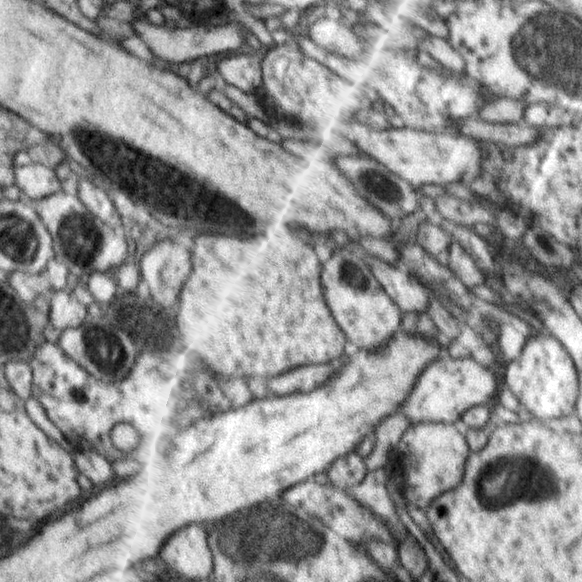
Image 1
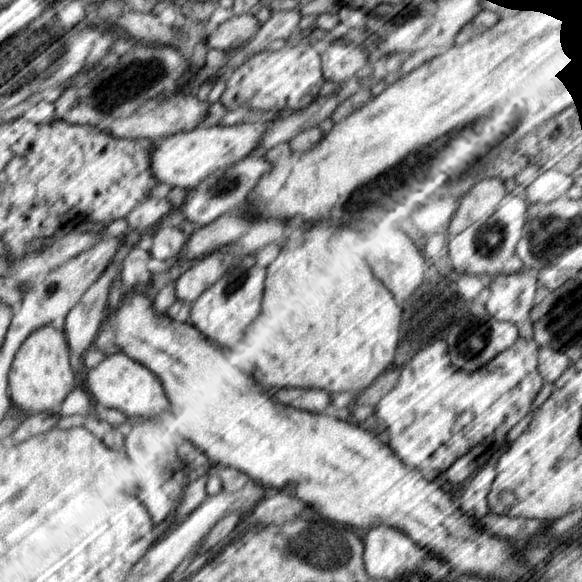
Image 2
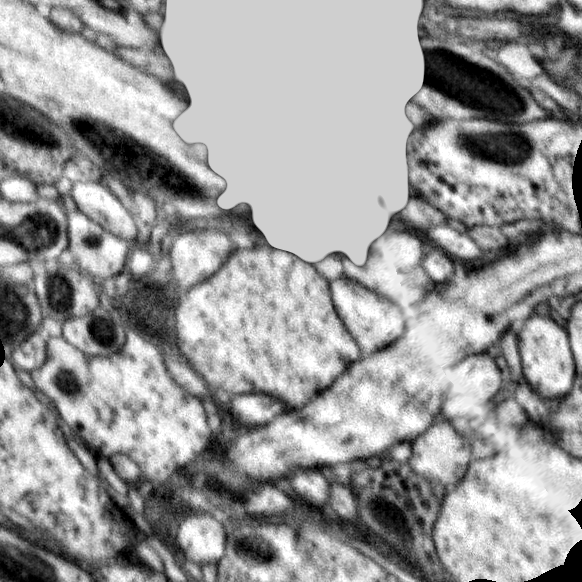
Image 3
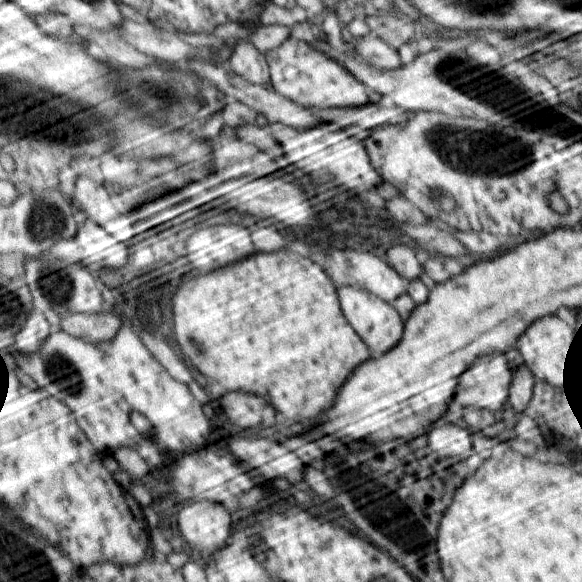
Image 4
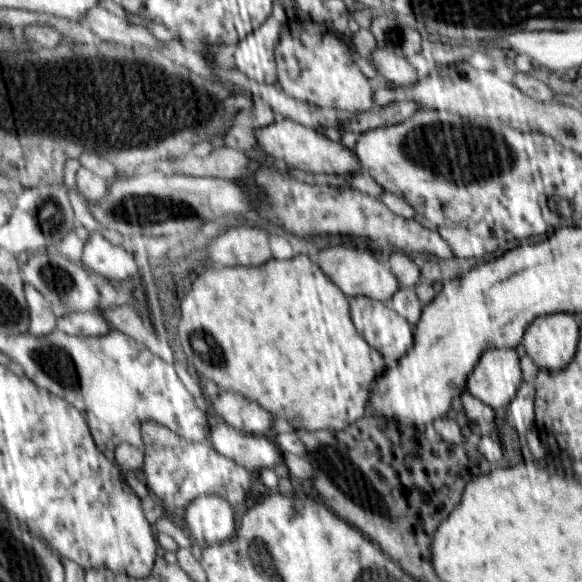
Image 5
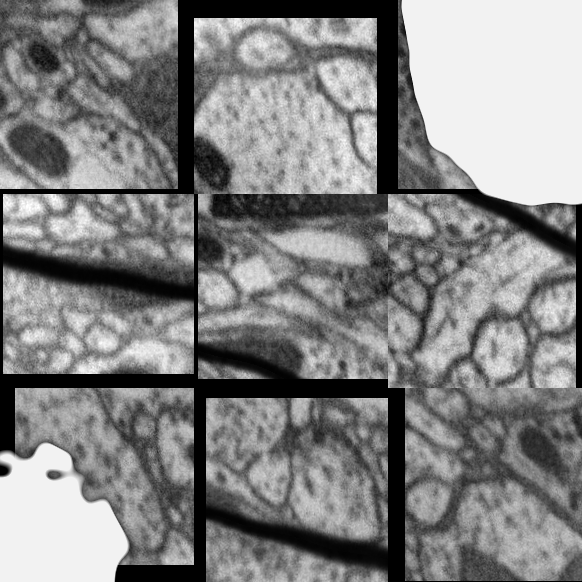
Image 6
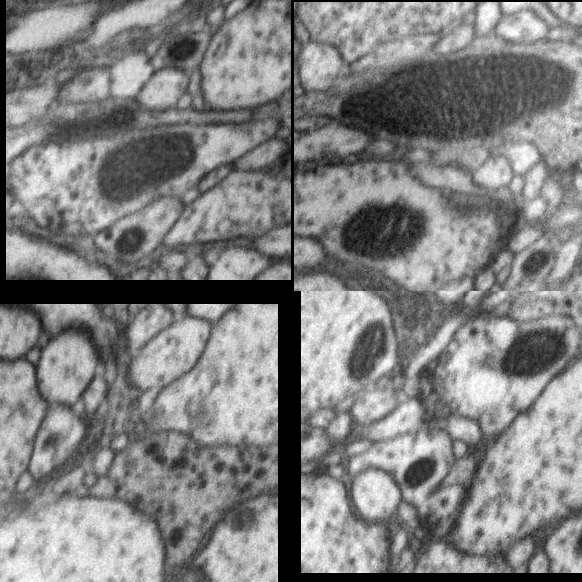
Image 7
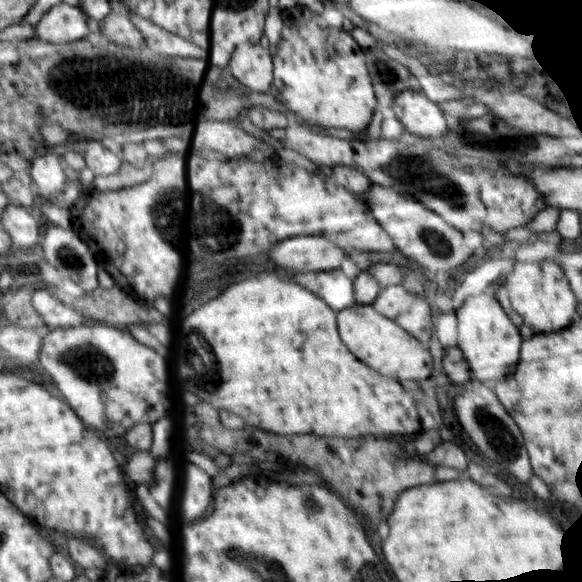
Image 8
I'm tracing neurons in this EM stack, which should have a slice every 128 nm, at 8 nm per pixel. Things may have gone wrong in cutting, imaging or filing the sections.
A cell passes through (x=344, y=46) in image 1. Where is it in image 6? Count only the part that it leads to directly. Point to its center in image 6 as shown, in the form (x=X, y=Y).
(x=217, y=292)

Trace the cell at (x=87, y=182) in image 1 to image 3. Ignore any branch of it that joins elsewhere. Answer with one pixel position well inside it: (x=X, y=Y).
(x=95, y=200)

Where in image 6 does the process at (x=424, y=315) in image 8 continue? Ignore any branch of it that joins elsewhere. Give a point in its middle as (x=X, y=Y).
(x=405, y=288)

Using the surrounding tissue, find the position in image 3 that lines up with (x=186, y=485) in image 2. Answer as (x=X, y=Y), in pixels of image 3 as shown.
(x=392, y=485)

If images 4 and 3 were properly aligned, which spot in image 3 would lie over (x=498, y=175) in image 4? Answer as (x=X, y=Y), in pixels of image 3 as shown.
(x=495, y=170)

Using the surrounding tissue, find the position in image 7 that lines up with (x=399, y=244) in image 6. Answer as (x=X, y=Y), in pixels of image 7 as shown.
(x=187, y=250)

